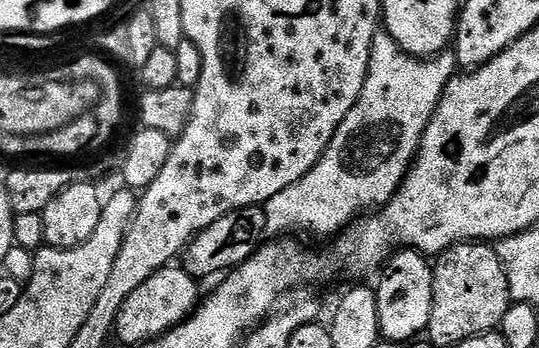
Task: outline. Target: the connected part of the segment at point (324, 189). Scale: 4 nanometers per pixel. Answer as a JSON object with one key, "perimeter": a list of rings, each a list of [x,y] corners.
{"perimeter":[[[380,31],[376,33],[373,43],[371,44],[371,54],[369,55],[369,67],[367,68],[365,87],[361,87],[361,95],[357,99],[357,103],[349,111],[349,115],[345,115],[343,122],[336,127],[333,139],[327,144],[327,150],[324,151],[318,163],[316,163],[304,177],[297,179],[297,183],[285,187],[285,191],[277,191],[277,195],[273,195],[273,199],[269,199],[266,205],[262,206],[263,213],[267,216],[267,233],[271,235],[299,235],[295,233],[312,233],[315,237],[328,237],[328,239],[331,239],[342,233],[343,230],[360,215],[386,205],[387,202],[391,200],[391,196],[399,189],[399,184],[406,176],[407,170],[411,166],[411,162],[415,160],[415,155],[419,152],[419,144],[423,138],[425,127],[431,122],[431,116],[435,113],[435,109],[439,105],[439,100],[443,97],[447,82],[450,81],[452,77],[456,76],[456,73],[457,62],[455,60],[454,52],[444,51],[430,59],[414,57],[413,55],[406,53],[387,32]]]}

